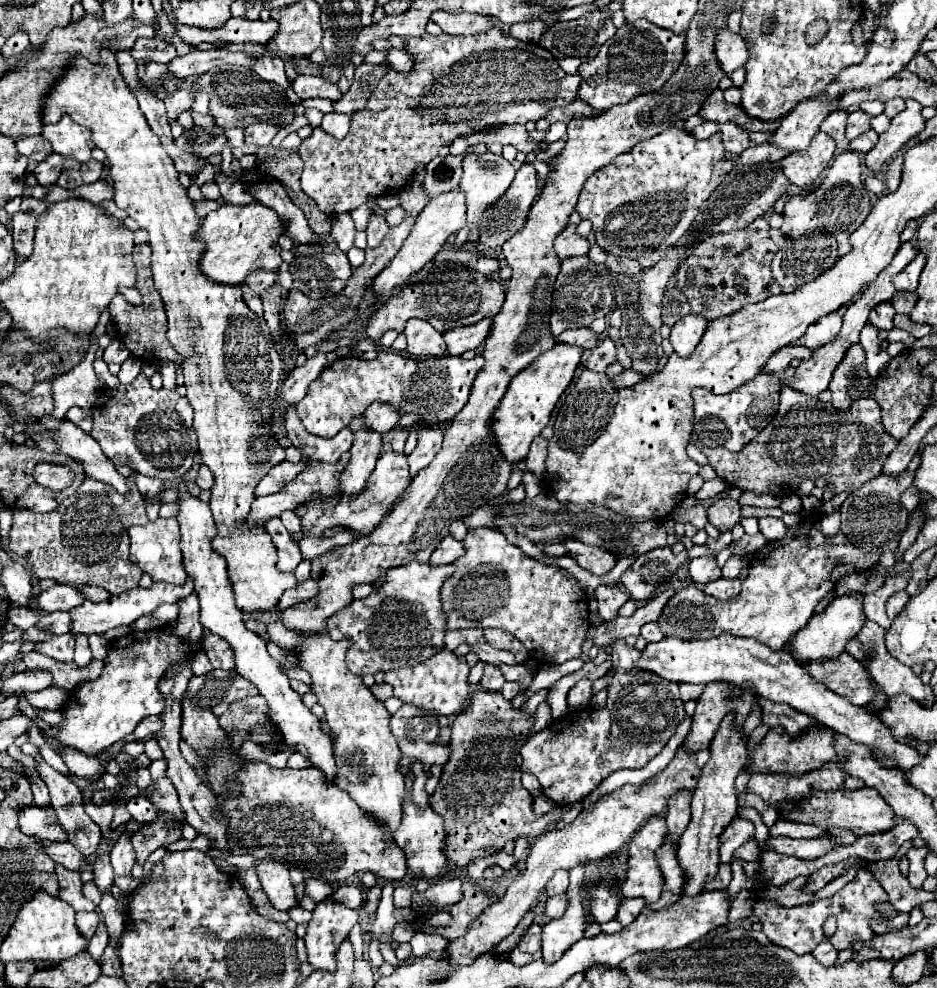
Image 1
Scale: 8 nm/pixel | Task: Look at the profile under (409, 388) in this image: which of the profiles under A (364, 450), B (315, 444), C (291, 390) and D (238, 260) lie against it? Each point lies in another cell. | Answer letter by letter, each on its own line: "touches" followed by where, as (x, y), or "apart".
A: touches (353, 418)
B: touches (313, 433)
C: touches (309, 385)
D: apart

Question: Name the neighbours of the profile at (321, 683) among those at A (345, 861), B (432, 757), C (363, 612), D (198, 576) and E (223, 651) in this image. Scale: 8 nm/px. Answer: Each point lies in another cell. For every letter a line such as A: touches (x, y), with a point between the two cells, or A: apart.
A: touches (361, 808)
B: touches (400, 754)
C: touches (346, 653)
D: touches (334, 760)
E: apart

